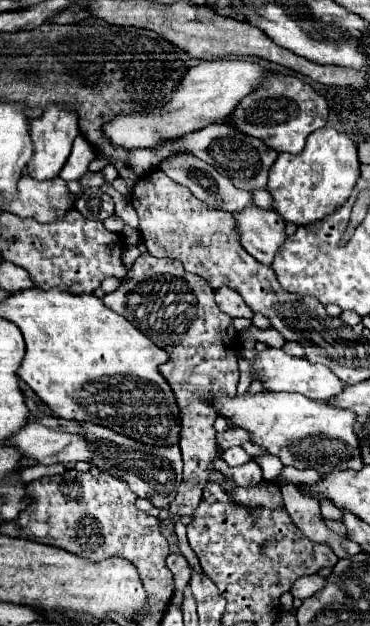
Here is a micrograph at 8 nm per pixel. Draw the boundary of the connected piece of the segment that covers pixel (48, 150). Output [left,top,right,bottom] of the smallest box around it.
[26,104,80,180]

